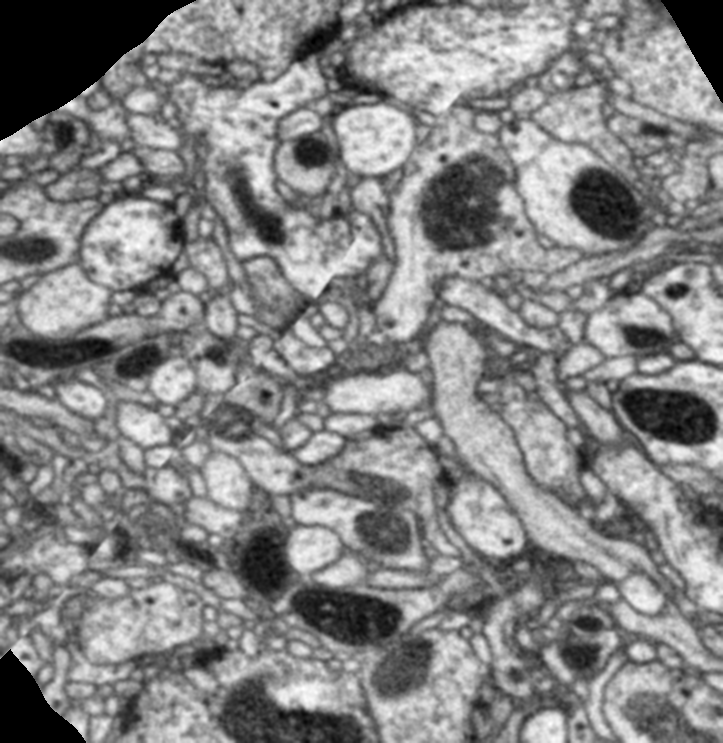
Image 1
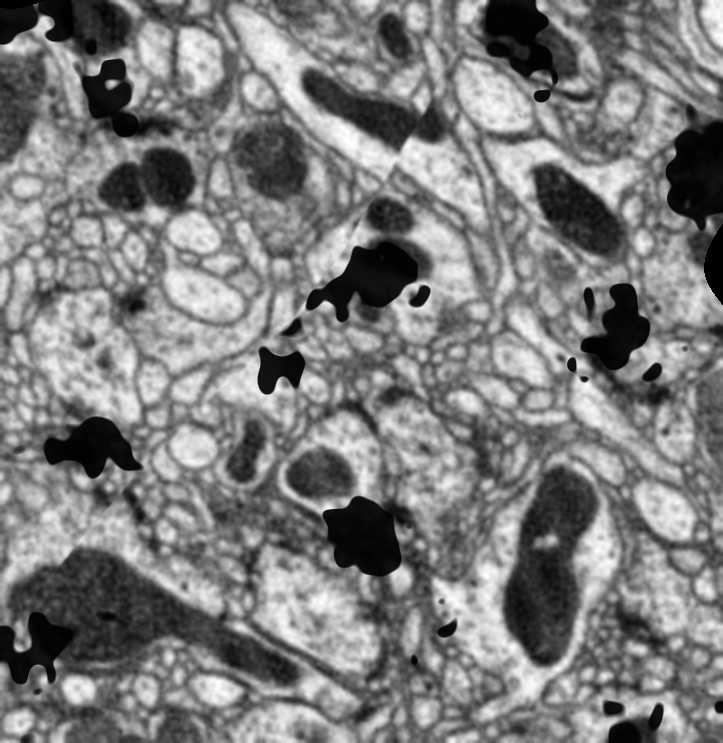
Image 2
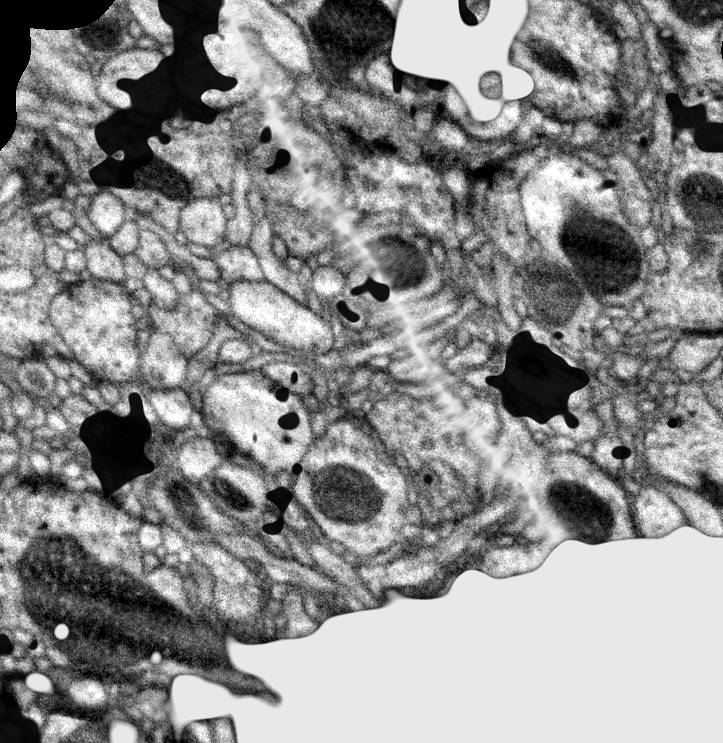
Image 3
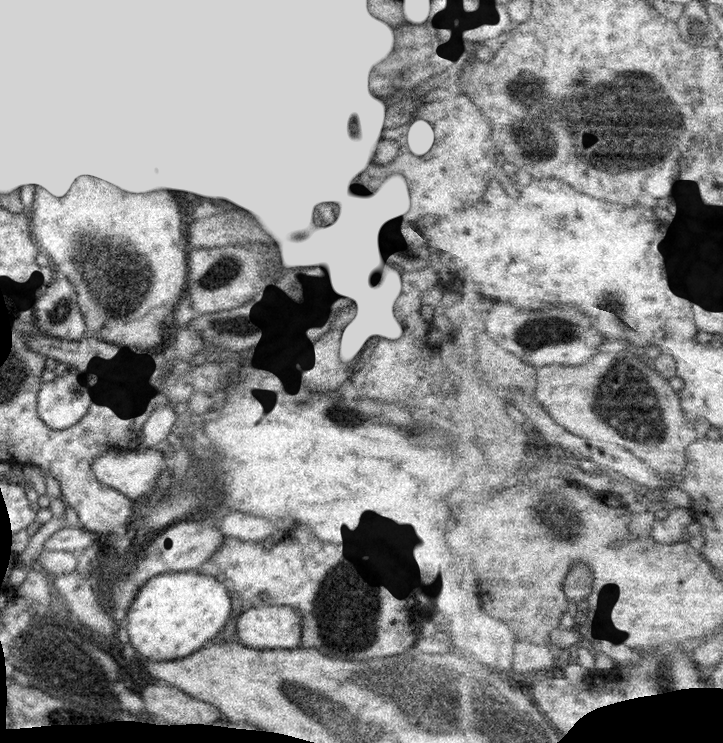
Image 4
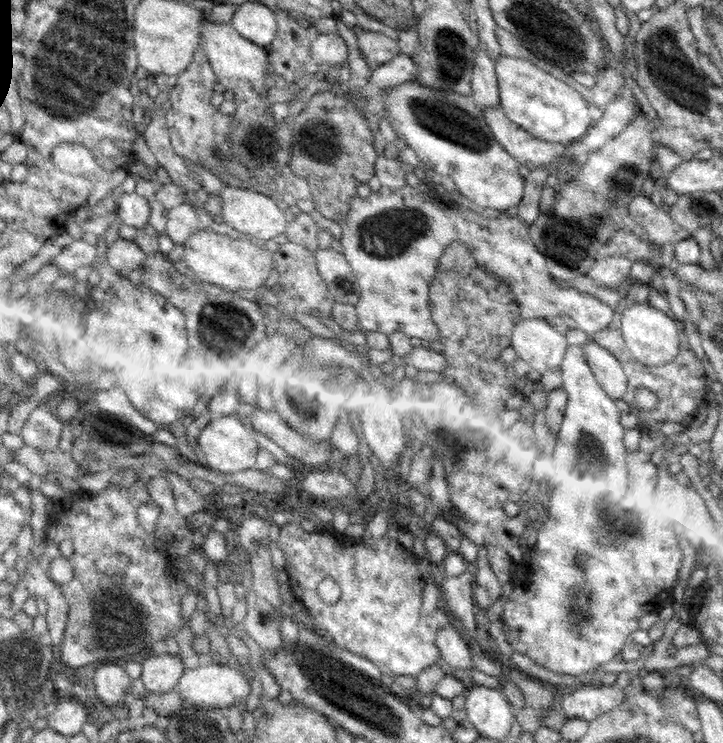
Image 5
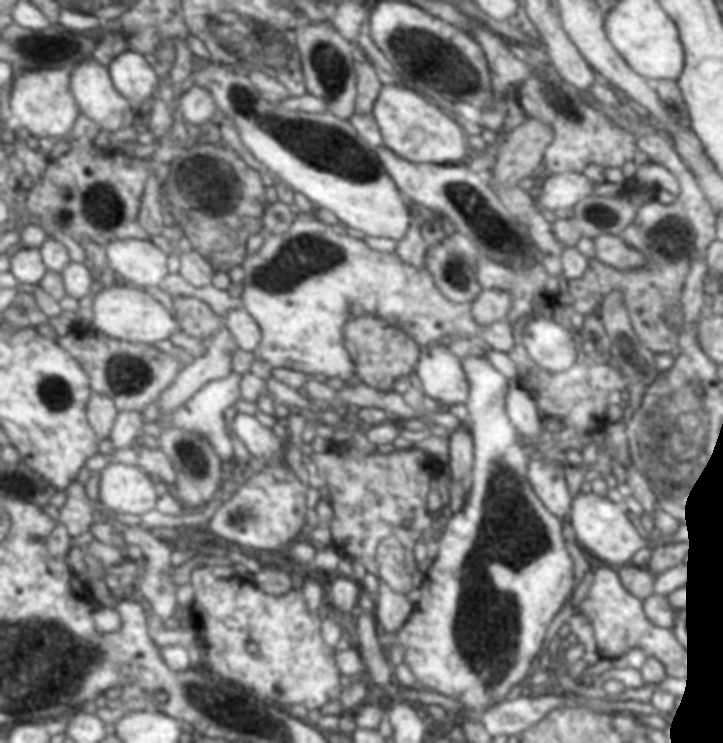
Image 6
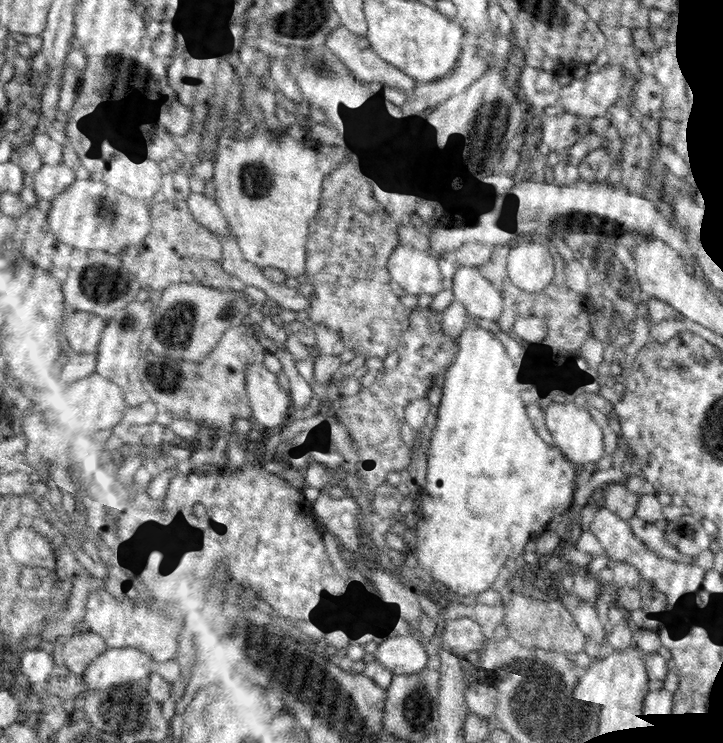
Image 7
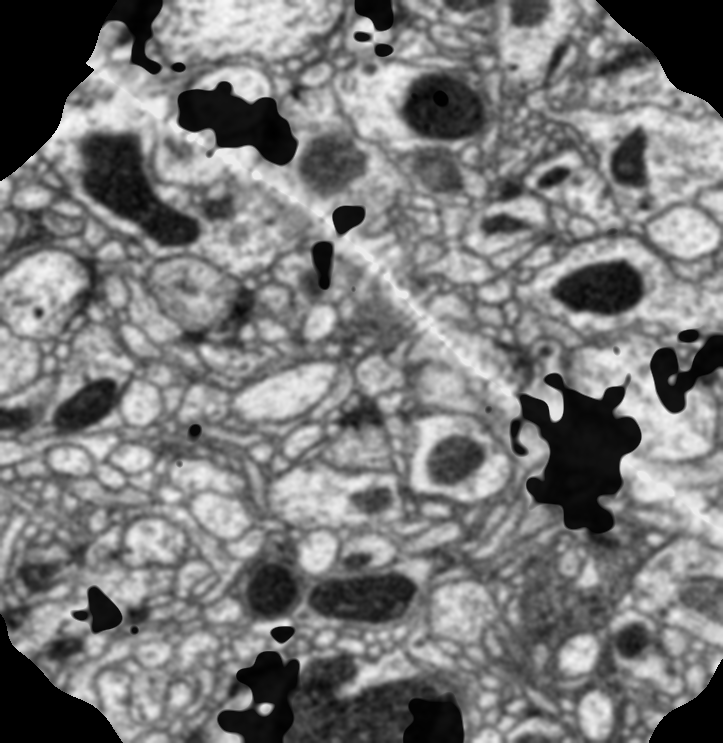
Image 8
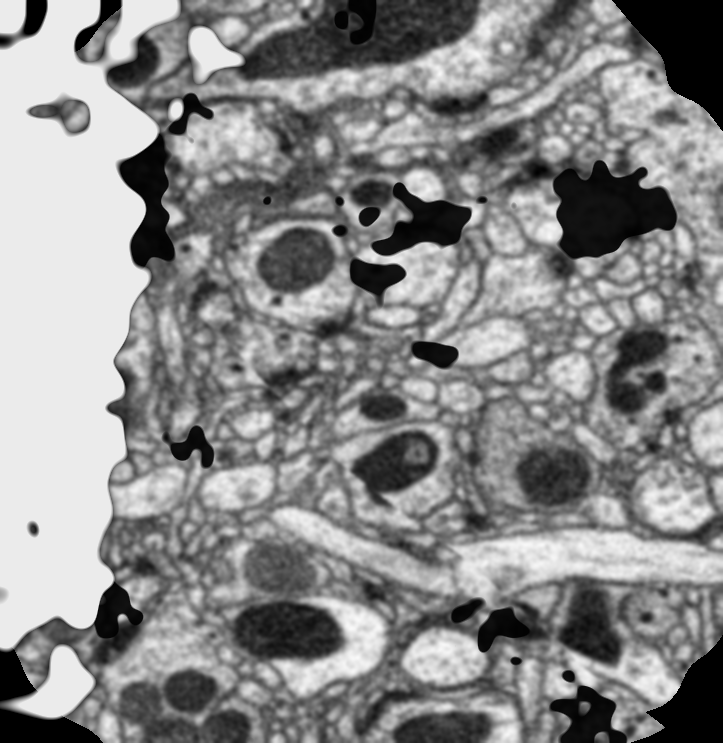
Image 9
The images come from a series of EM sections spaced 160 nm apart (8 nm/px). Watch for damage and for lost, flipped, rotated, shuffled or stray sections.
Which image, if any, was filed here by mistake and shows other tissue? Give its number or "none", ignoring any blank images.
4

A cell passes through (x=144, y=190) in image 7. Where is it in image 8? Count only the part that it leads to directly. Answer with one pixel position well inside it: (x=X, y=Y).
(x=142, y=403)

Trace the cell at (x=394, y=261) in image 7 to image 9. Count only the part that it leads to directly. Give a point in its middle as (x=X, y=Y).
(x=234, y=489)

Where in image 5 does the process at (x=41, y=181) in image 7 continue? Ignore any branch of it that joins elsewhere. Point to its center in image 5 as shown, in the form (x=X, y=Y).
(x=183, y=222)

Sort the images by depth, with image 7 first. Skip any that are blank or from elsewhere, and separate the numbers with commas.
7, 5, 6, 2, 9, 3, 8, 1

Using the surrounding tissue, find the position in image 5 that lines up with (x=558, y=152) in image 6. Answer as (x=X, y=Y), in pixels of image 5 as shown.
(x=679, y=140)

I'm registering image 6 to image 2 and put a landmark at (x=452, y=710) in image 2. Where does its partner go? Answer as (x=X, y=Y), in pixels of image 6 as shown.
(x=406, y=742)

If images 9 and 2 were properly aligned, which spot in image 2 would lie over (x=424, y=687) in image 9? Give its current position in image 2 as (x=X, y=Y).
(x=529, y=94)

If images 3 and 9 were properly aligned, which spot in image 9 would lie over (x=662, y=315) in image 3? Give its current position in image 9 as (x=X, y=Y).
(x=172, y=620)

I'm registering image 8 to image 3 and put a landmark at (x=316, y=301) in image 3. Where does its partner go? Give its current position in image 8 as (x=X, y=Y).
(x=279, y=366)

